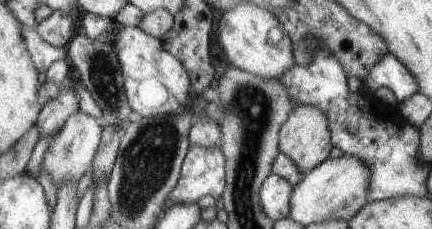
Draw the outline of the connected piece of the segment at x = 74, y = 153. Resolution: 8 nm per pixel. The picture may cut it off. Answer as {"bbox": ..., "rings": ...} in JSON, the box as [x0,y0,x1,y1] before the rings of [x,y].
{"bbox":[42,111,102,188],"rings":[[[82,111],[75,112],[54,135],[42,160],[42,168],[52,178],[56,188],[63,185],[65,181],[78,183],[80,178],[91,170],[92,163],[101,141],[102,124],[99,119],[84,114]]]}

